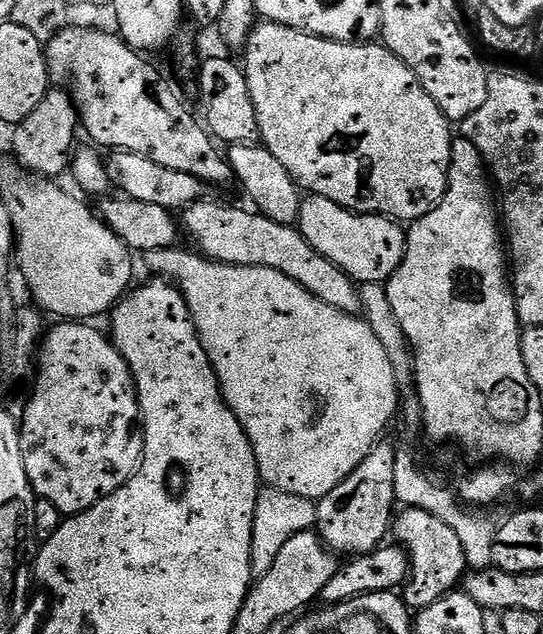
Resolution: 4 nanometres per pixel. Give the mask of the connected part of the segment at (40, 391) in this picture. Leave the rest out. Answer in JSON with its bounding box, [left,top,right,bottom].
[19,320,144,516]

